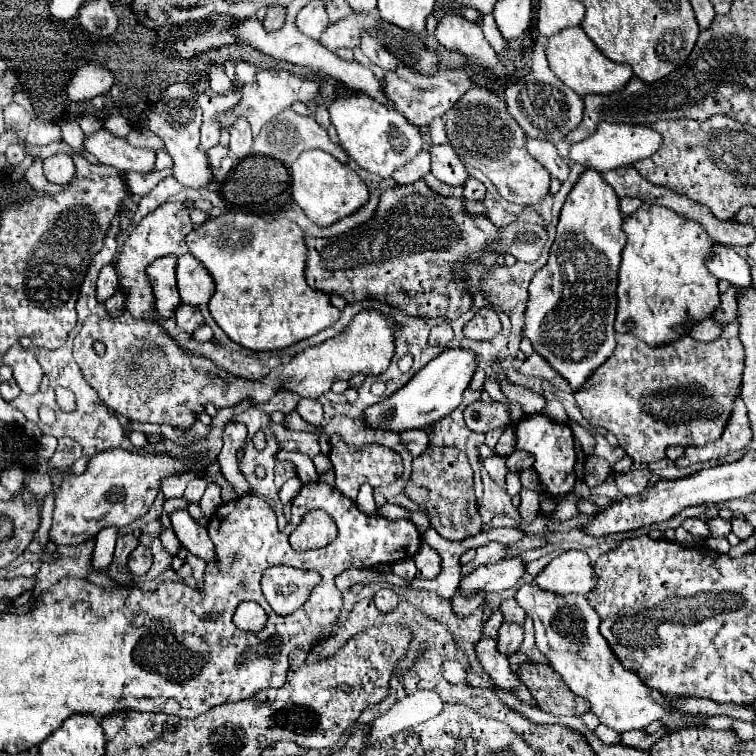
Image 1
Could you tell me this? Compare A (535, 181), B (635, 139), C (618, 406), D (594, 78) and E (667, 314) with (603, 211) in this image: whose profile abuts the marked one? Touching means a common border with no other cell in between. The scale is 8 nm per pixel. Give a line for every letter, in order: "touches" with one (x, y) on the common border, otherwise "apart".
A: apart
B: touches (595, 169)
C: touches (600, 364)
D: apart
E: touches (617, 273)

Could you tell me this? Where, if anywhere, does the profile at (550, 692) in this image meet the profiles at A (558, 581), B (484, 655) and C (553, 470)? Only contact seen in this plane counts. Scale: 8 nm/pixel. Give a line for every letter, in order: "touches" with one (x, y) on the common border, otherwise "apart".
A: apart
B: touches (527, 688)
C: apart

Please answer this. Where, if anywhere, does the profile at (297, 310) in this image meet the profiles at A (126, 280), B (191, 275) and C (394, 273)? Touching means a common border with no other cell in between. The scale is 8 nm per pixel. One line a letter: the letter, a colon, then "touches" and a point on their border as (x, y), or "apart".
A: touches (185, 241)
B: touches (207, 272)
C: touches (304, 271)

